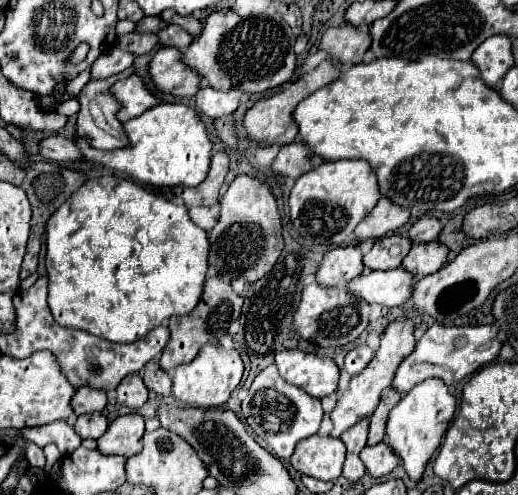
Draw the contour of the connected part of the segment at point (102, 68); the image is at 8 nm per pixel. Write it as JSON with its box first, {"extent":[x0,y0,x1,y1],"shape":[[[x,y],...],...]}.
{"extent":[90,48,134,80],"shape":[[[112,48],[110,52],[102,54],[92,64],[92,68],[90,68],[90,80],[104,80],[104,78],[110,78],[114,74],[120,74],[122,70],[126,70],[126,68],[132,66],[132,60],[134,60],[134,56],[130,52]]]}

